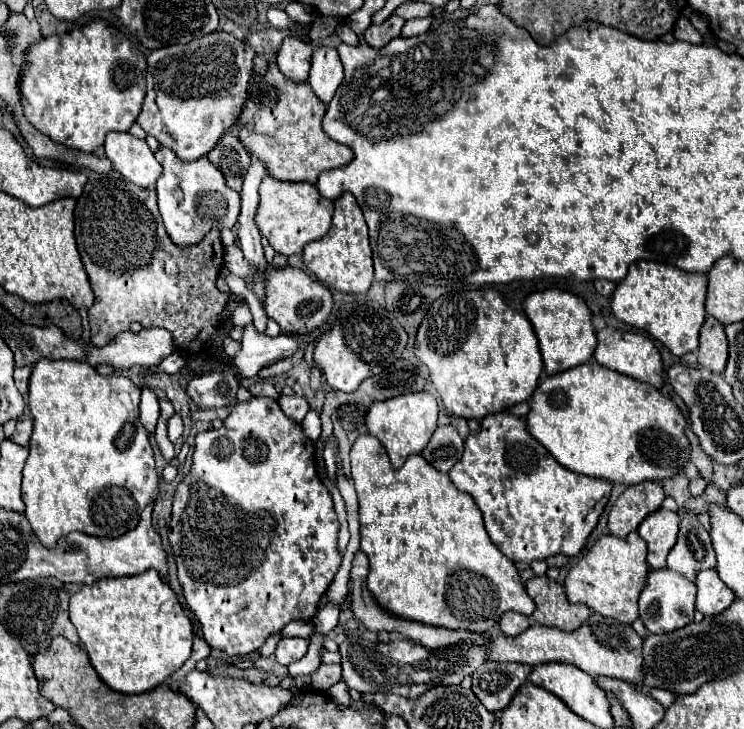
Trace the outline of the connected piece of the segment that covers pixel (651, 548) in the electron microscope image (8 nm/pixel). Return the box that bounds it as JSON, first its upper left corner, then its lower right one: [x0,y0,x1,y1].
[638,510,680,570]

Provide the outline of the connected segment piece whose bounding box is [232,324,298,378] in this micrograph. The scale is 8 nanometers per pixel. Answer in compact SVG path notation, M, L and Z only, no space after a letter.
M250 324L244 328L242 348L232 358L232 366L246 378L256 378L262 366L270 366L280 358L290 358L298 350L298 338L280 334L270 338L266 334L258 334L256 328Z

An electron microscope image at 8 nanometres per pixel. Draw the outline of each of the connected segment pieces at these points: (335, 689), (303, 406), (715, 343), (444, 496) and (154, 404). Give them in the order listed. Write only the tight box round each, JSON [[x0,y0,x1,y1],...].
[[328,682,350,704],[278,396,308,422],[698,316,728,374],[350,434,534,632],[140,388,160,436]]

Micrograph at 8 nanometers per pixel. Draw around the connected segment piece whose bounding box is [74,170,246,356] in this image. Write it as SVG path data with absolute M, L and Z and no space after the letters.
M116 170L86 182L82 196L76 200L74 235L84 270L96 296L92 308L88 310L94 346L106 346L116 334L126 332L132 322L140 322L142 326L166 328L172 334L176 348L186 356L198 354L200 348L224 324L224 314L232 314L238 306L246 304L244 296L234 296L232 300L230 294L216 288L220 266L224 266L224 246L220 240L220 232L212 230L200 244L190 248L172 246L156 206L156 192L126 182Z

